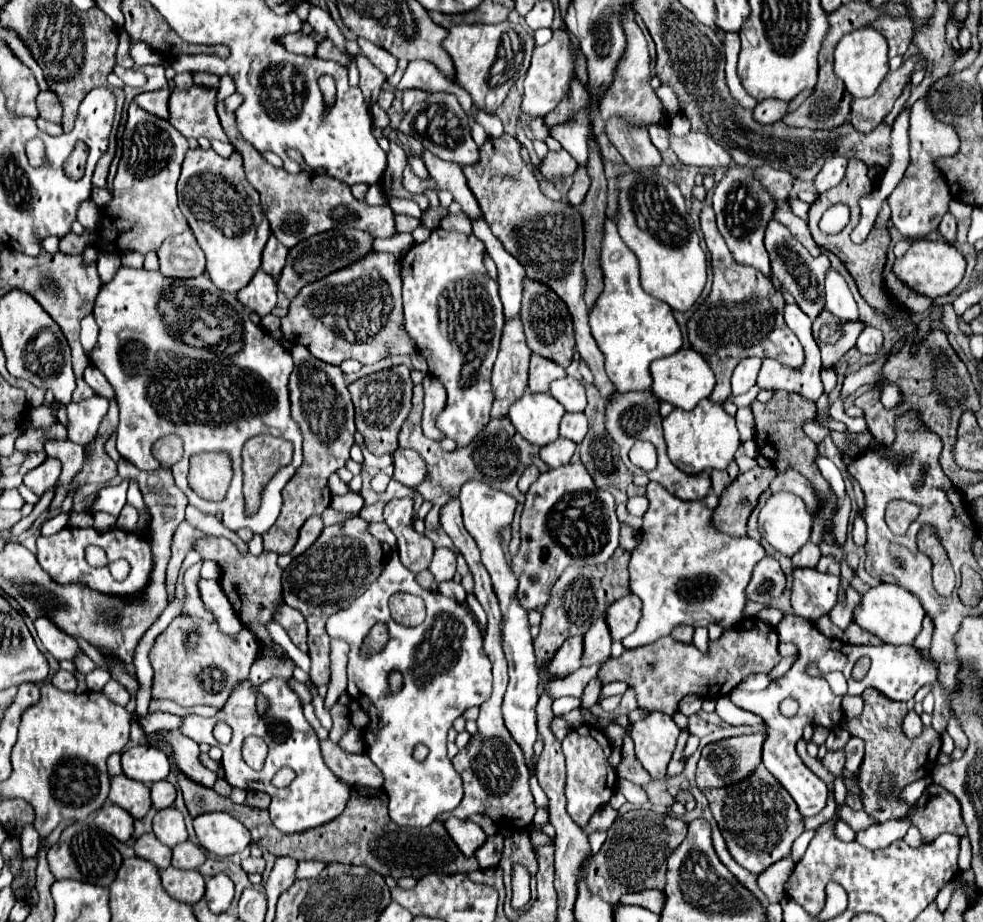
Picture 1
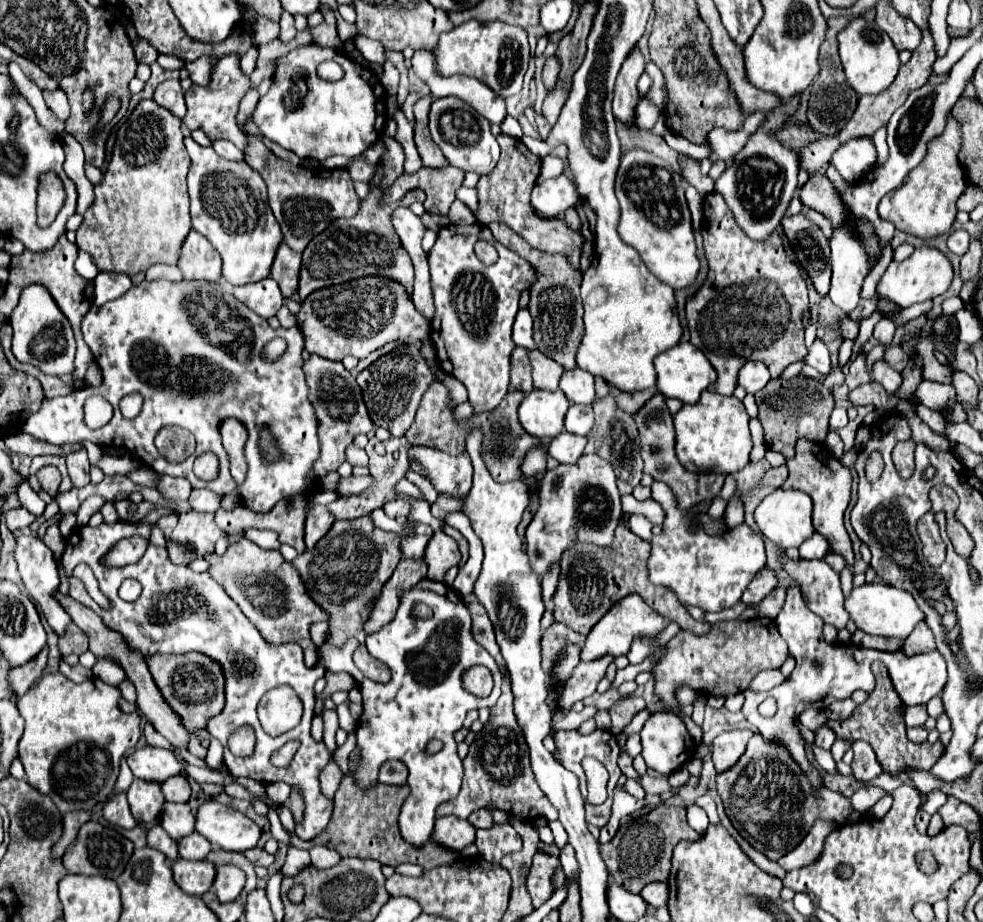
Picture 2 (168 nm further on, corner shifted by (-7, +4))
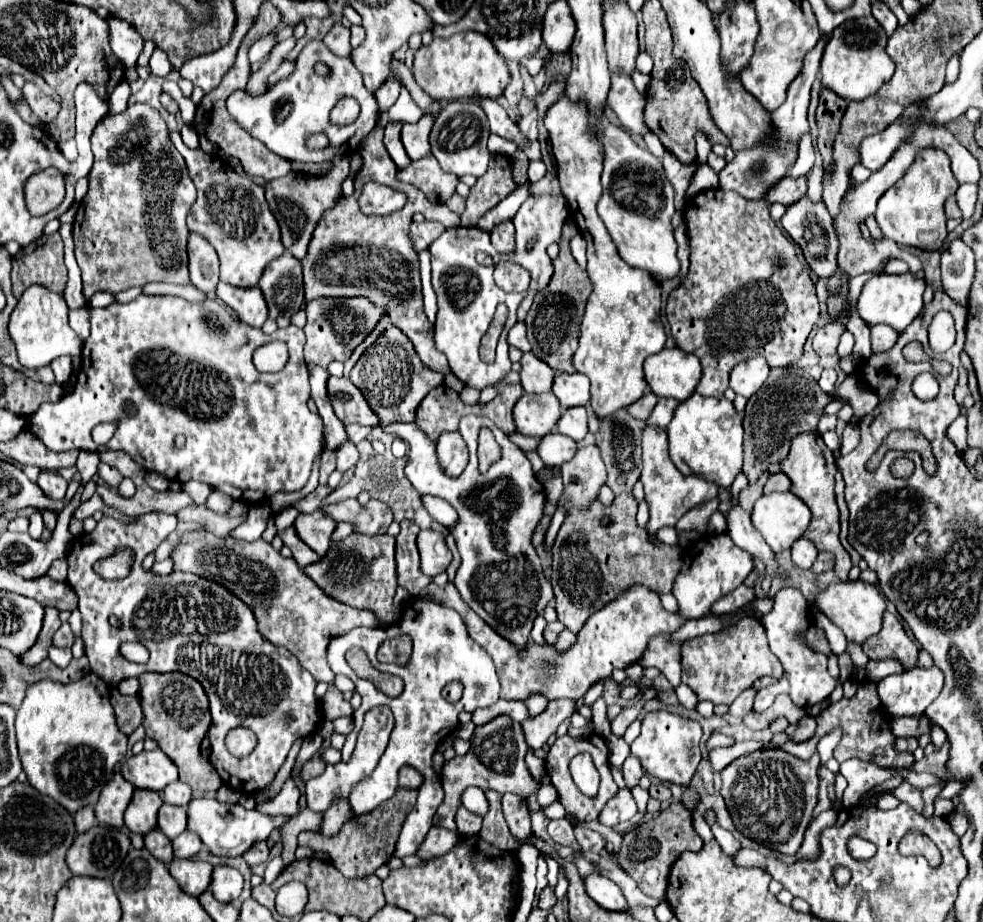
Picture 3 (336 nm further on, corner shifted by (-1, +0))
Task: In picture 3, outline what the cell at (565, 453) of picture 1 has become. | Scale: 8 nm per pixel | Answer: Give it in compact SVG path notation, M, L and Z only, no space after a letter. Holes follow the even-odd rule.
M556 431L542 437L538 445L538 455L542 457L544 465L550 465L550 467L558 467L570 461L574 453L576 453L576 441Z

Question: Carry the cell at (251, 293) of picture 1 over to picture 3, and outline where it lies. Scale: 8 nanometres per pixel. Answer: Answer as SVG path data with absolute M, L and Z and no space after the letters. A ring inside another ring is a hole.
M220 283L216 287L216 295L238 315L240 321L252 327L262 327L264 321L268 319L268 307L260 287L240 289L228 283Z

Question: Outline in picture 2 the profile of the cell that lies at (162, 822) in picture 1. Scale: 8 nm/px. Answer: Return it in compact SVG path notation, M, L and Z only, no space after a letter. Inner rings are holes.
M166 803L162 809L162 815L160 815L160 825L176 841L194 833L194 815L190 811L190 805L188 803L184 803L184 805Z

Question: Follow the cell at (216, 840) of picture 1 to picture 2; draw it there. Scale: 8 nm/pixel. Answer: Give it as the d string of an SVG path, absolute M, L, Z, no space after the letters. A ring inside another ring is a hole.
M206 801L198 809L196 831L200 831L212 845L226 851L252 849L262 835L252 819L216 801Z

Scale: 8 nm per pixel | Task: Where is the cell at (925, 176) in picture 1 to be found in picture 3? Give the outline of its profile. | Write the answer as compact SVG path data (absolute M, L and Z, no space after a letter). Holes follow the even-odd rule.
M920 149L906 173L878 201L876 221L884 237L896 241L898 245L910 245L924 251L938 251L948 235L944 201L950 195L954 195L956 189L958 181L950 171L950 157L942 153L942 149Z

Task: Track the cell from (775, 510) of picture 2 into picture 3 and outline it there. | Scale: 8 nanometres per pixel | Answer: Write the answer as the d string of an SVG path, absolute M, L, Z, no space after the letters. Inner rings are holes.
M794 493L762 495L752 509L752 523L774 553L800 539L810 523L810 509Z

